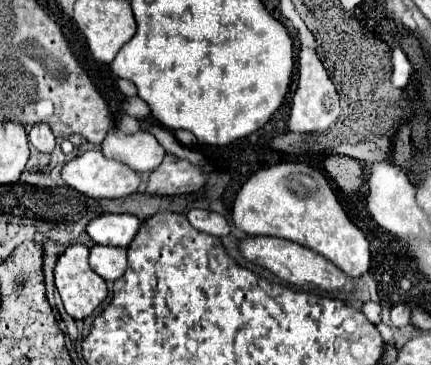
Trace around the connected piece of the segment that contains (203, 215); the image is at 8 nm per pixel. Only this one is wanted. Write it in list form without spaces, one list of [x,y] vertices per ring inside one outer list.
[[[193,208],[193,210],[187,214],[187,218],[189,218],[191,226],[197,228],[197,230],[201,230],[201,232],[213,234],[213,236],[217,236],[217,238],[229,234],[229,222],[227,222],[221,214]]]

